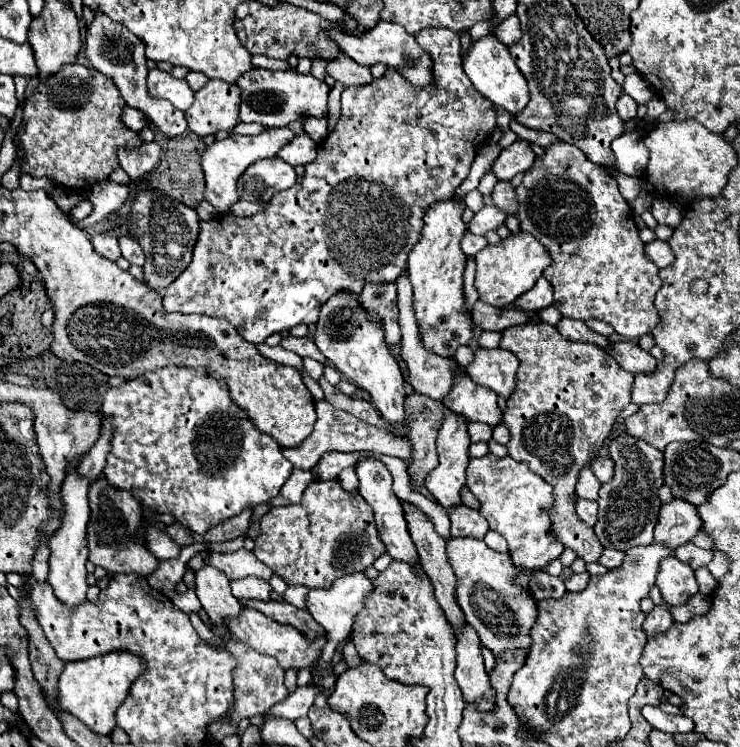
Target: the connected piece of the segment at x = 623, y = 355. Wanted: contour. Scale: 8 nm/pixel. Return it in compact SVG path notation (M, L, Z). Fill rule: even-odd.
M633 341L615 343L611 349L611 355L625 371L631 371L631 373L651 373L657 367L657 361L647 351L637 347Z

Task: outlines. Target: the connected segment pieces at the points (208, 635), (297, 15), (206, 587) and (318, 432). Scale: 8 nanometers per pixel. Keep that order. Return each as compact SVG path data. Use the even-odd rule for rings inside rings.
M189 613L189 619L191 619L195 631L197 631L199 635L203 635L203 639L213 641L213 643L219 643L221 647L227 647L227 651L231 651L231 653L239 659L239 667L233 671L235 711L233 711L233 715L229 717L229 721L239 723L239 719L243 719L243 717L253 717L253 715L259 715L259 713L263 715L263 713L267 713L275 703L283 701L283 699L289 695L289 691L287 691L285 685L283 685L283 675L285 675L285 671L279 667L279 663L275 663L275 659L271 659L271 657L267 657L267 655L259 655L255 649L251 649L249 645L245 645L245 643L241 643L241 641L239 641L239 643L233 643L233 641L217 639L217 637L209 631L209 627L201 621L201 617L199 617L197 613Z
M245 1L235 9L233 27L239 41L251 55L265 55L269 59L287 61L289 55L295 53L297 57L323 59L327 63L341 55L339 45L327 33L329 29L337 29L337 23L321 19L321 15L295 5L279 3L275 7L267 7L259 1Z
M203 567L195 575L195 583L197 583L197 597L205 613L209 615L211 623L225 625L227 619L239 615L241 607L237 599L231 595L229 579L221 571L213 567Z
M325 399L315 403L315 411L317 411L317 423L313 433L297 447L281 447L281 453L285 455L287 461L293 463L293 467L299 469L313 469L321 455L327 451L341 451L341 453L351 453L351 451L375 451L375 453L383 453L383 455L393 455L399 457L403 461L411 461L411 443L407 439L387 439L387 433L367 425L365 421L353 417L347 411L335 409L331 407L331 403L327 403Z

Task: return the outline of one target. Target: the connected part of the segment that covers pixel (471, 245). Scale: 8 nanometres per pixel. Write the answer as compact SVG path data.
M465 233L465 237L463 237L463 243L461 243L461 247L463 247L463 253L467 255L467 257L473 257L473 255L477 255L483 247L487 247L489 243L487 243L487 239L485 237L479 237L479 235L473 235L473 233Z

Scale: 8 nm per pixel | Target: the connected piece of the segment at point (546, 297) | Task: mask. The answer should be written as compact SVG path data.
M541 277L535 287L527 293L523 293L521 297L515 299L513 303L515 307L527 311L527 313L535 313L535 311L541 311L549 305L553 305L553 291L551 291L551 285L545 281L545 277Z

